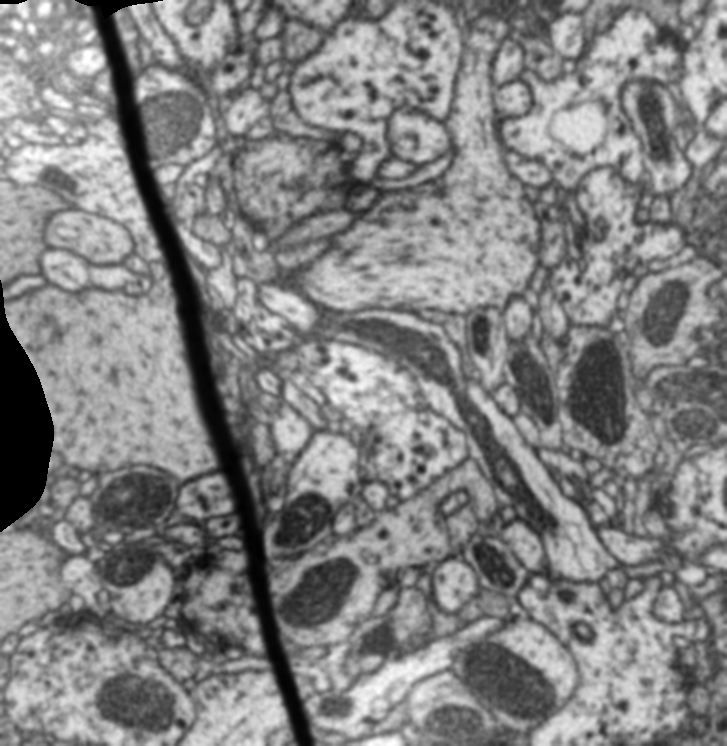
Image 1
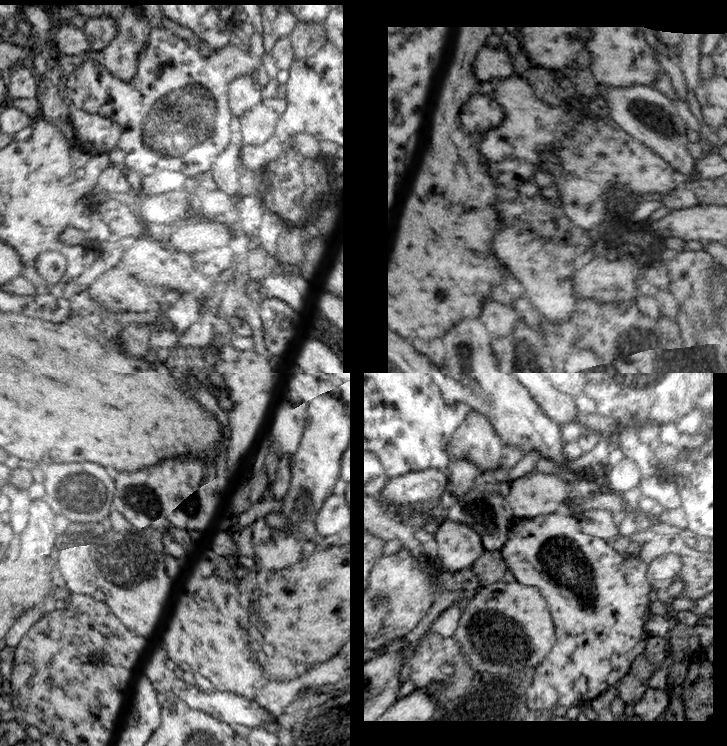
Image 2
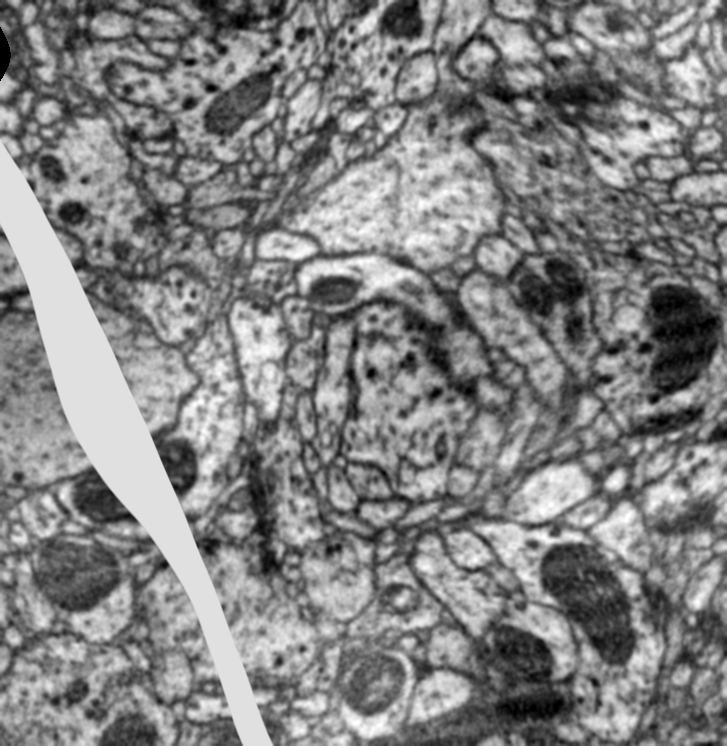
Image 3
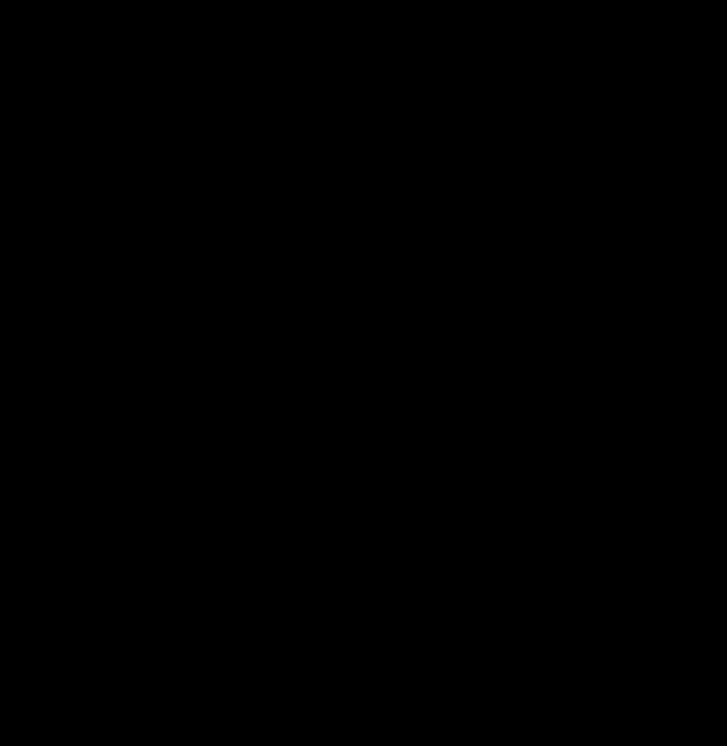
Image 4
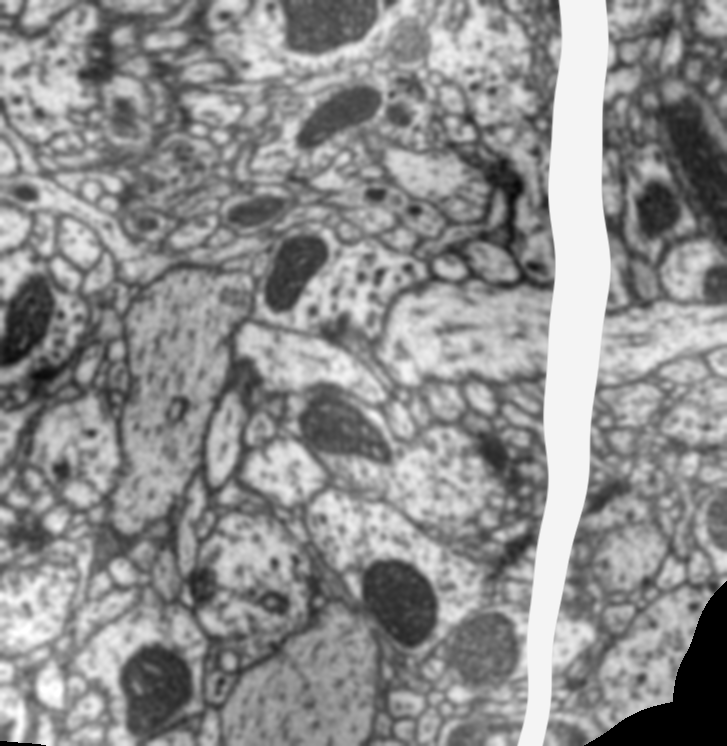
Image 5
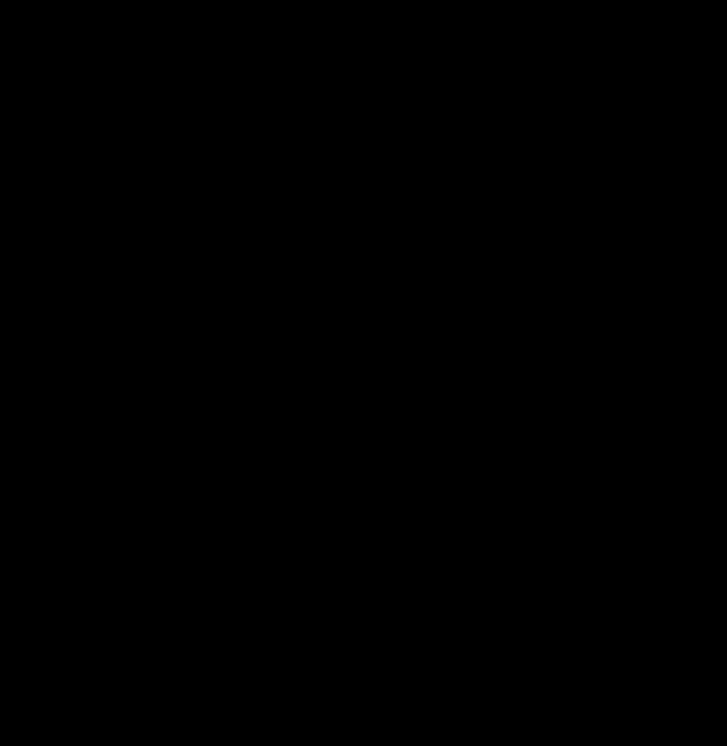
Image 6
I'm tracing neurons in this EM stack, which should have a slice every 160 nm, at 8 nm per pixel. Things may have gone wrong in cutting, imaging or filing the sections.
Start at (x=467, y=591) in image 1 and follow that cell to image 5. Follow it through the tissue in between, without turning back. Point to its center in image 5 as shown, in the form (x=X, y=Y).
(x=488, y=260)

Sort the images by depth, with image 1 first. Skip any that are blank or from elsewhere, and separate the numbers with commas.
1, 2, 3, 5

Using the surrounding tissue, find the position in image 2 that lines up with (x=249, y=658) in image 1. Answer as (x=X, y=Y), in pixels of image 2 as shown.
(x=202, y=677)

